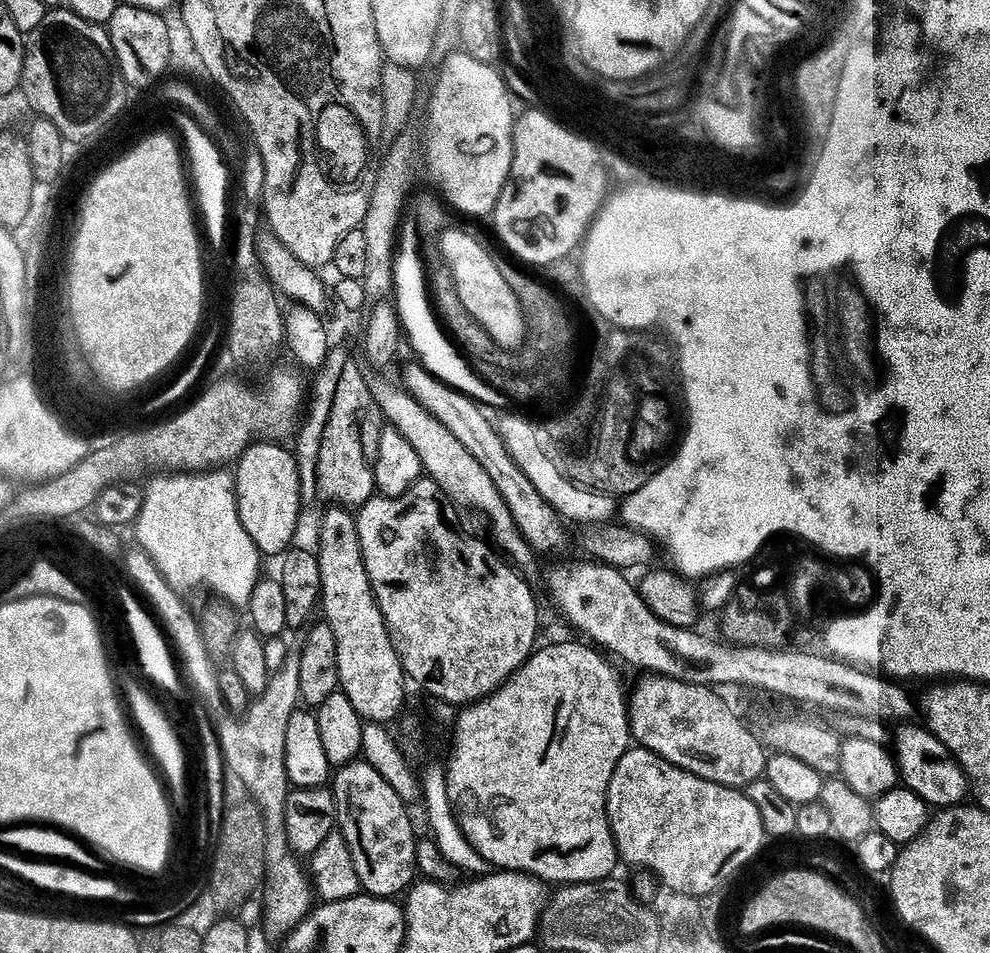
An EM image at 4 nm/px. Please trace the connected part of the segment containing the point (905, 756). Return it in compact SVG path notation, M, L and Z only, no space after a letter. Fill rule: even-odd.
M904 722L899 725L900 728L896 732L896 752L894 748L894 759L898 769L899 779L902 781L903 787L909 788L914 794L918 794L924 799L924 803L936 810L946 808L959 808L965 803L964 800L970 796L970 781L964 769L960 767L952 758L951 752L946 750L946 746L942 741L933 736L927 727L914 724L915 722Z

